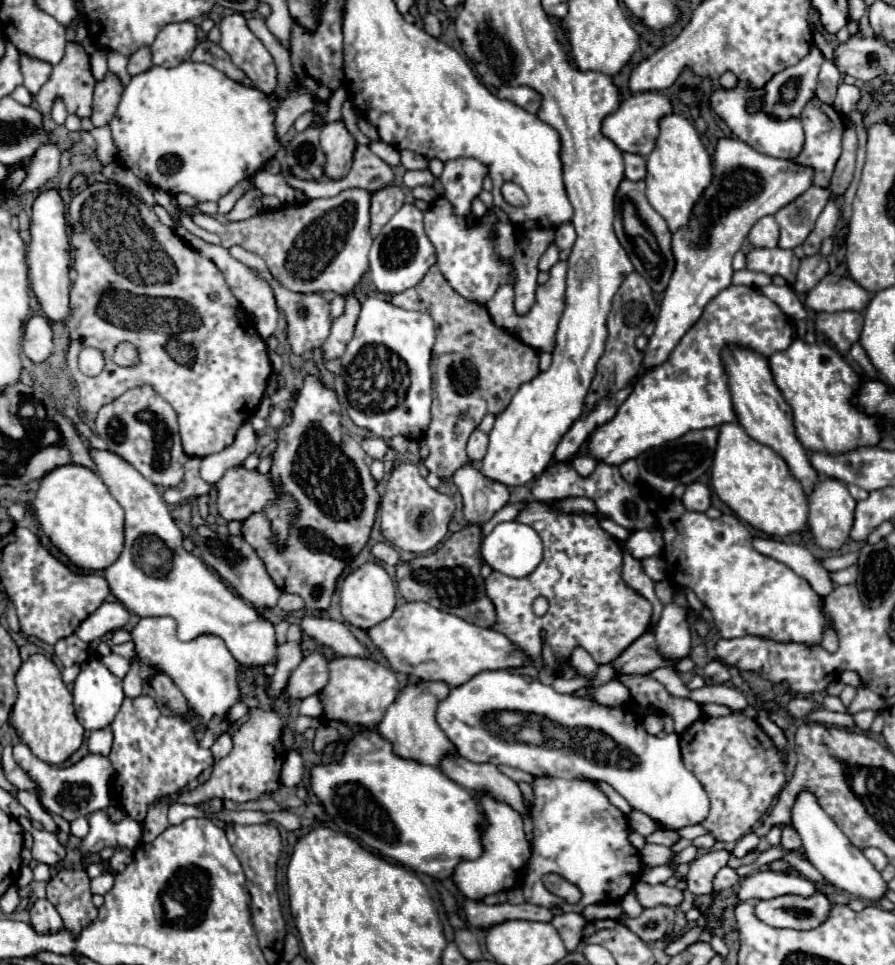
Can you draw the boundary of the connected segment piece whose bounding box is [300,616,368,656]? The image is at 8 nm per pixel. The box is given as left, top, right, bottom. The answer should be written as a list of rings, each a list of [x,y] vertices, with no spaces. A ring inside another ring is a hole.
[[[306,616],[302,618],[300,626],[304,634],[318,640],[320,644],[330,646],[340,656],[368,656],[364,646],[352,636],[348,626],[342,622],[320,616]]]

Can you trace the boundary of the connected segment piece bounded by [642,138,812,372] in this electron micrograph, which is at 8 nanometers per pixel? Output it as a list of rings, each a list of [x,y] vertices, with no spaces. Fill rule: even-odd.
[[[722,138],[718,142],[714,154],[714,178],[700,202],[694,206],[692,228],[672,234],[676,270],[660,304],[656,330],[644,348],[644,372],[664,364],[682,336],[700,320],[704,306],[714,300],[720,290],[730,286],[734,252],[740,250],[750,228],[762,216],[776,214],[810,186],[812,170],[804,170],[804,166],[792,166],[788,160],[760,154],[736,138]]]

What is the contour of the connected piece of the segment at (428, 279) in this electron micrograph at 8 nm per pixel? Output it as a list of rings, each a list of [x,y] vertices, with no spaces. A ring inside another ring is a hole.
[[[432,266],[414,288],[394,294],[392,304],[406,310],[428,312],[436,324],[436,344],[430,360],[434,392],[432,422],[424,436],[430,456],[424,464],[440,478],[450,478],[454,470],[468,462],[466,442],[484,414],[500,414],[520,384],[530,382],[540,372],[538,352],[498,328],[486,306],[456,294],[436,266]]]

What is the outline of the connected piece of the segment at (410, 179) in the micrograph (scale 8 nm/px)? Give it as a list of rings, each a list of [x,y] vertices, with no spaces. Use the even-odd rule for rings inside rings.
[[[406,170],[406,174],[404,174],[404,184],[408,188],[420,186],[420,184],[432,186],[432,182],[434,182],[434,176],[430,174],[430,170]]]

